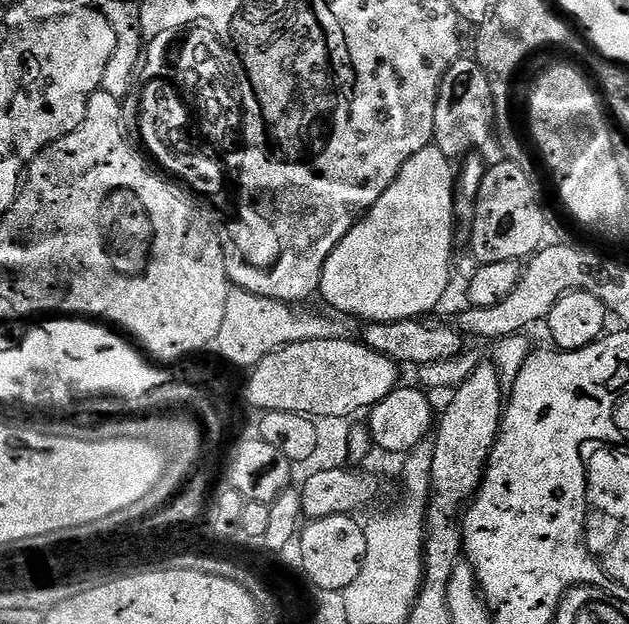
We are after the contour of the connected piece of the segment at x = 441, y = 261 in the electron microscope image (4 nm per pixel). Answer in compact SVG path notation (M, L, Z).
M434 145L421 149L421 153L413 153L413 157L409 157L409 161L405 161L401 173L397 173L393 185L389 185L389 189L385 189L385 193L381 193L381 197L376 203L352 225L349 233L345 233L345 237L341 237L341 241L333 249L333 253L329 253L329 257L325 261L325 269L321 273L321 281L319 282L318 294L323 295L324 301L329 306L336 307L337 310L344 311L347 315L356 315L357 318L363 319L362 321L367 323L388 323L389 321L427 317L427 314L446 297L447 286L451 283L451 258L454 257L455 249L457 249L457 222L454 211L457 171L455 167L451 168L450 158L452 156L448 152L442 151Z

